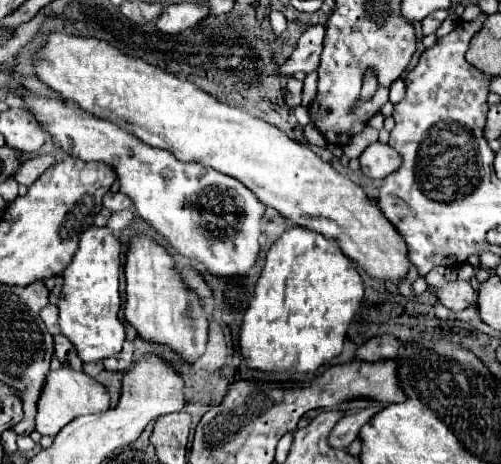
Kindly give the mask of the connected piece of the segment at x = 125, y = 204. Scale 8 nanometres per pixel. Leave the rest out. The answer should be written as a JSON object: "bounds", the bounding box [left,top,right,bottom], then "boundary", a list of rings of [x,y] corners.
{"bounds":[102,191,132,213],"boundary":[[[118,191],[118,193],[108,193],[108,195],[104,195],[102,209],[108,209],[108,211],[116,213],[116,211],[130,209],[130,207],[132,207],[132,201],[130,201],[126,195],[122,195],[120,191]]]}

